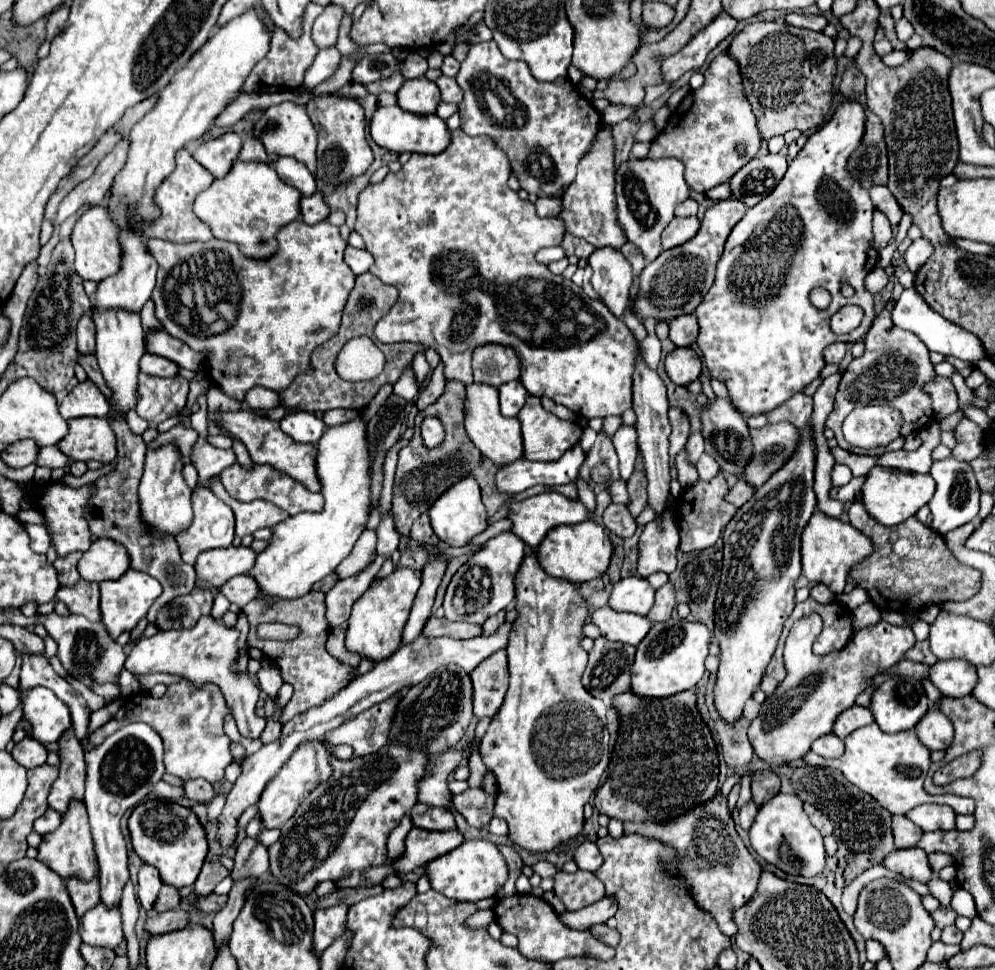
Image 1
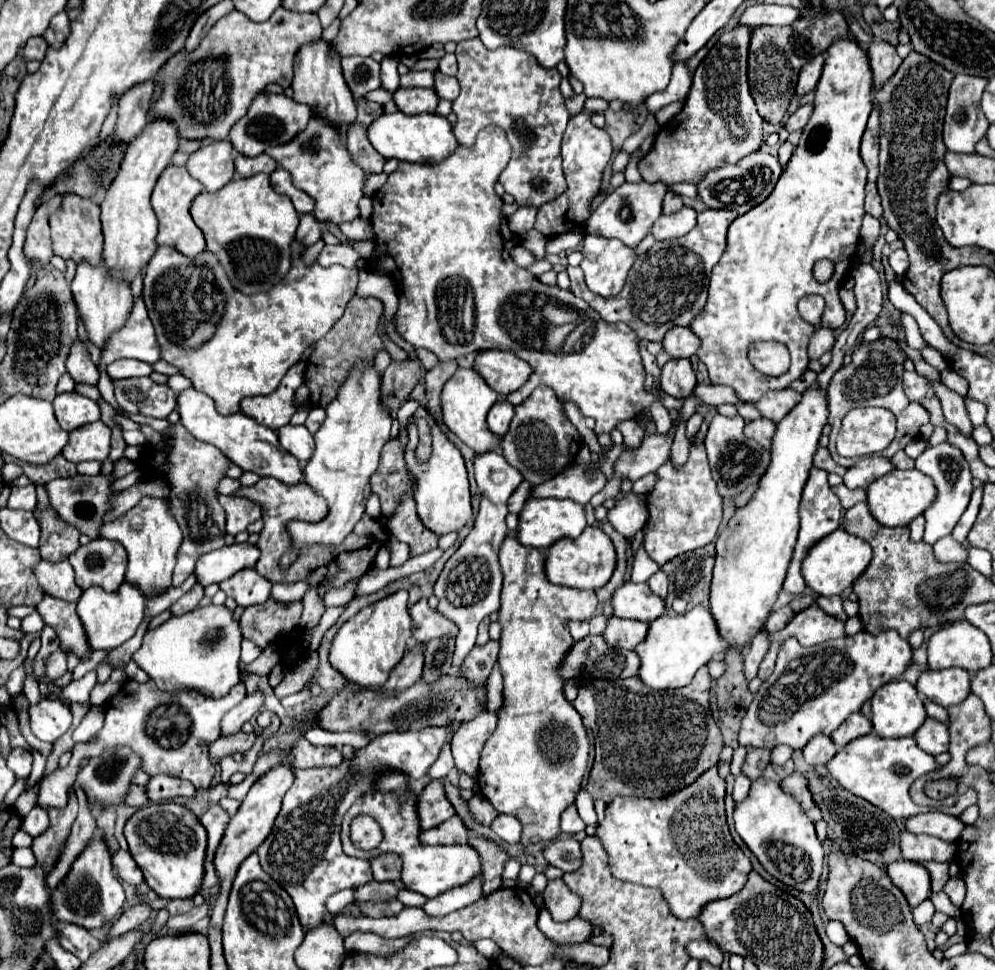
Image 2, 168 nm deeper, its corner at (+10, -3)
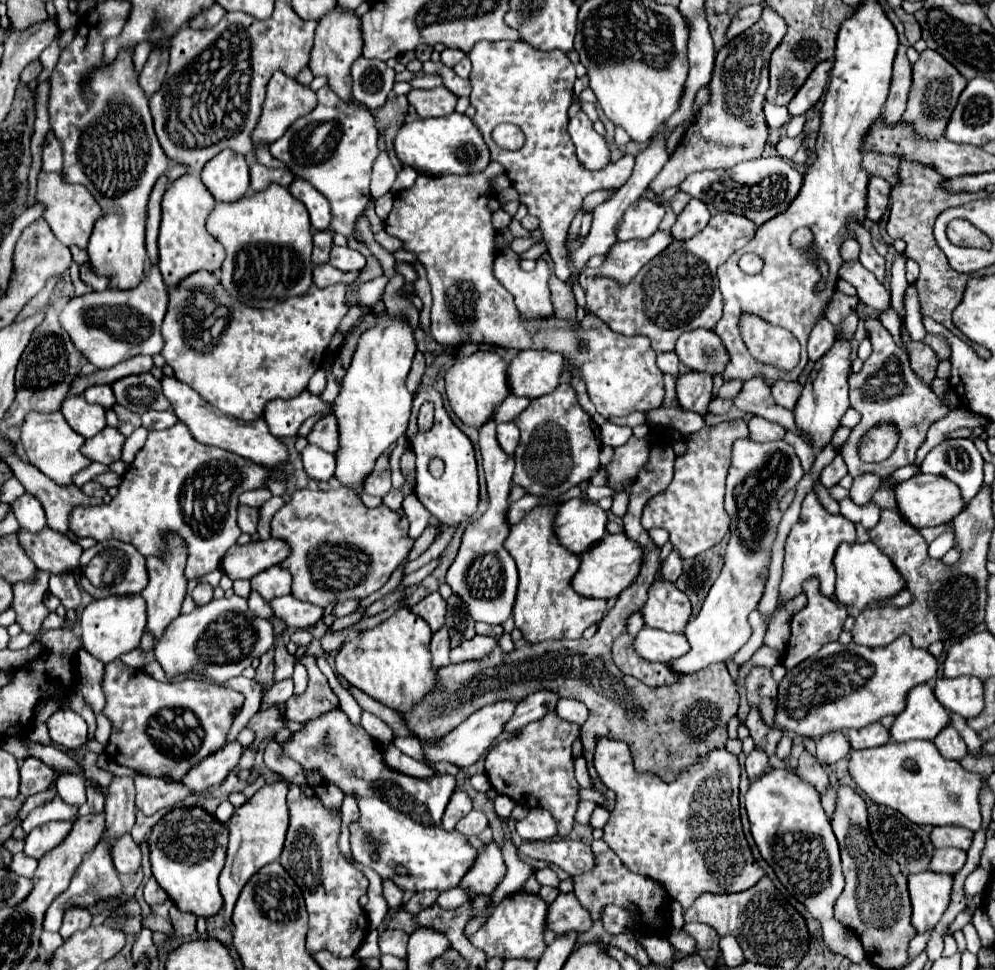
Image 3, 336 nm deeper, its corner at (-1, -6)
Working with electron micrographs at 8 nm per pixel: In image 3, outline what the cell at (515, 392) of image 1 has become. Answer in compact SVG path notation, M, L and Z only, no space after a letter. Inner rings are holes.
M513 422L511 424L499 424L497 426L497 440L499 440L503 452L513 456L515 448L519 444L519 430L517 430L517 426Z

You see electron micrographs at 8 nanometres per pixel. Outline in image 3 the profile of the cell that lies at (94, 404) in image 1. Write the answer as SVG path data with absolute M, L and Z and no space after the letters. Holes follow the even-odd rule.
M83 396L67 398L61 406L61 412L67 420L67 424L81 436L93 438L101 428L107 426L105 422L105 410L101 406L87 404Z

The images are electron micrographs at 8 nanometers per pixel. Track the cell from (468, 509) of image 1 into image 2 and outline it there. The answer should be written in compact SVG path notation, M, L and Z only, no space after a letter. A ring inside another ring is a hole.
M420 407L414 417L424 417L432 431L432 455L426 463L418 463L416 447L418 447L418 427L416 423L408 425L408 445L406 445L406 467L414 473L418 485L414 501L418 505L418 517L422 519L424 527L432 533L446 535L452 531L460 531L472 519L472 505L470 505L470 489L468 489L468 473L464 467L464 459L454 443L444 435L440 425L428 415L424 407Z

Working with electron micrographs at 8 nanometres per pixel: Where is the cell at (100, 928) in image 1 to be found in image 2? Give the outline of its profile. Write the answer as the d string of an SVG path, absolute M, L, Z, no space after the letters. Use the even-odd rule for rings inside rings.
M92 839L84 853L74 861L68 877L52 891L54 917L66 923L80 925L84 929L100 929L110 923L124 903L124 889L112 871L112 859L102 839Z

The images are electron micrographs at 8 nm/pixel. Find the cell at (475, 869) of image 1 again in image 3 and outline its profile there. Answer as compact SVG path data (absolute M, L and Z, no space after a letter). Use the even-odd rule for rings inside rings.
M339 708L309 720L301 730L281 744L283 756L295 760L305 772L319 770L327 784L341 788L345 796L357 800L361 820L349 824L351 852L361 864L371 866L381 878L391 878L401 890L447 890L461 882L477 850L457 831L443 830L441 816L457 788L455 776L413 778L389 768L383 760L383 746L375 742L361 726L351 724ZM377 846L377 860L371 858ZM395 864L403 864L409 874L395 874Z

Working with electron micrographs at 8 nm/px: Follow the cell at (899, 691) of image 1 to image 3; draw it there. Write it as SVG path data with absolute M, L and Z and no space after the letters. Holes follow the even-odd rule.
M929 684L915 686L907 696L907 708L895 718L891 738L895 742L933 740L951 722L951 712L945 710Z

